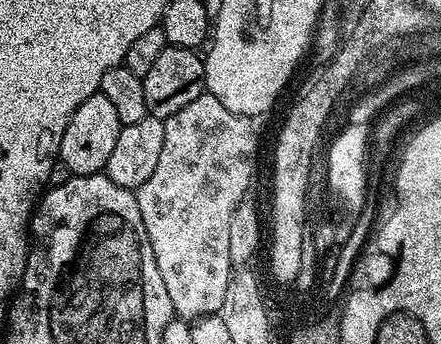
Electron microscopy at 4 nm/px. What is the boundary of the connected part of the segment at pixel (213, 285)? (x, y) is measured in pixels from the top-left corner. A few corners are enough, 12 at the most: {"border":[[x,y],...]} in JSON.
{"border":[[203,91],[136,190],[187,322],[221,313],[258,136]]}

